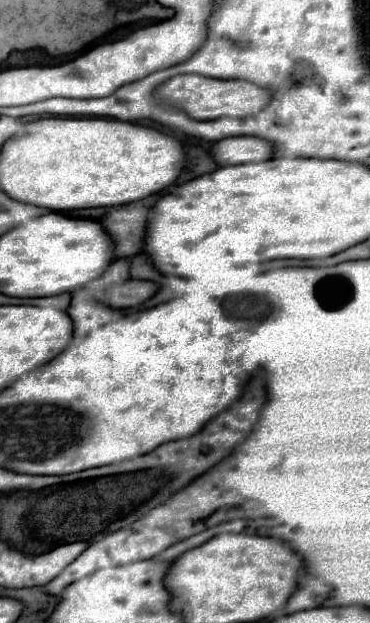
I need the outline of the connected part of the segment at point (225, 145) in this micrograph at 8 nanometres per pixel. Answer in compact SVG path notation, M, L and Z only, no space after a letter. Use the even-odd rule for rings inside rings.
M235 136L219 140L213 146L213 156L219 166L261 162L273 156L273 146L257 136Z

